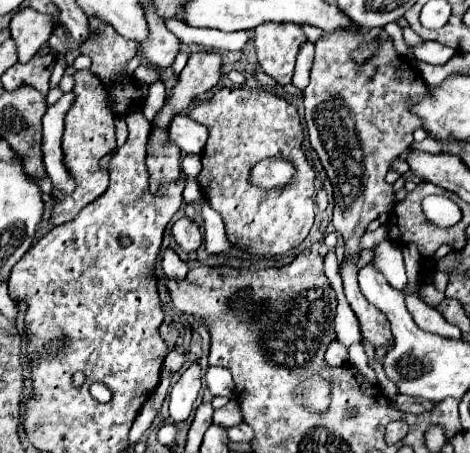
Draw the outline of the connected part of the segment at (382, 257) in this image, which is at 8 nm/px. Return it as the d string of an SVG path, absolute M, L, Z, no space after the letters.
M383 241L377 249L375 249L375 257L373 257L375 267L379 267L379 271L385 275L385 279L397 287L403 289L407 283L405 277L405 265L403 265L403 255L401 249L391 243L391 241Z

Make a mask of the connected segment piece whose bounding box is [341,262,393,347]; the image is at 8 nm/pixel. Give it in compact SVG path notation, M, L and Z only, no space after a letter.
M345 263L341 267L341 279L343 279L343 287L345 287L345 297L351 305L351 309L355 311L355 315L359 317L359 325L361 325L361 333L363 339L371 341L375 347L385 345L385 343L393 343L393 335L389 331L389 323L383 311L379 311L375 305L371 305L361 289L357 280L357 263Z

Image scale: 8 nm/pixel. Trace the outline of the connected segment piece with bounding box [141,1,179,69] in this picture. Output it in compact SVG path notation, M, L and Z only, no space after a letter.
M147 1L143 5L143 9L145 9L147 25L149 25L149 39L147 39L147 43L141 43L143 55L149 65L153 65L157 69L165 69L165 67L173 65L173 59L179 51L179 39L165 27L163 17L157 15L153 3Z

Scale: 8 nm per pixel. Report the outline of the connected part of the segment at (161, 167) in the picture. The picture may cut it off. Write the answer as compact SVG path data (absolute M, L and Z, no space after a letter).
M152 125L147 143L146 164L149 167L149 189L157 193L159 185L177 181L181 175L181 153L179 147L171 145L166 131Z

